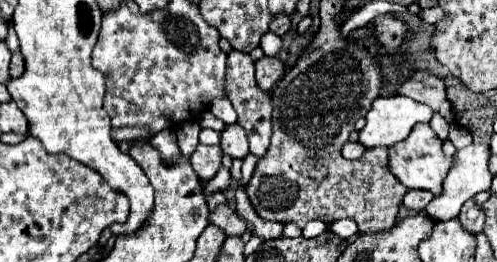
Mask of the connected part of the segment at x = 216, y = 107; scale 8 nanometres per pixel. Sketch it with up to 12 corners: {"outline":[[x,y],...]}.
{"outline":[[227,97],[214,99],[210,111],[227,125],[237,113]]}

